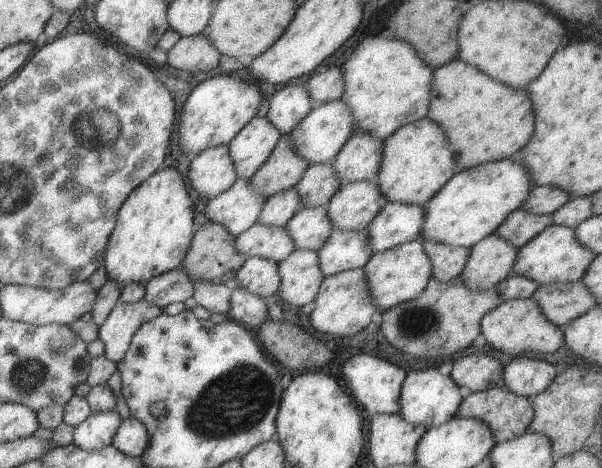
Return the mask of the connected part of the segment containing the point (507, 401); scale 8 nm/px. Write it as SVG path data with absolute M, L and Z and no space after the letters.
M500 384L498 387L471 393L466 399L462 399L455 416L481 420L491 428L495 442L501 443L526 433L531 420L534 418L534 413L531 399L515 395L503 384Z

